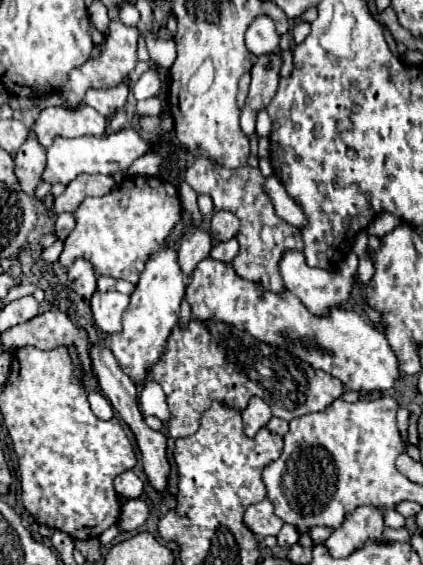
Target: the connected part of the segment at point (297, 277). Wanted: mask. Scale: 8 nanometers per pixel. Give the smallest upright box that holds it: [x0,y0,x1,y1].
[280,249,358,315]

